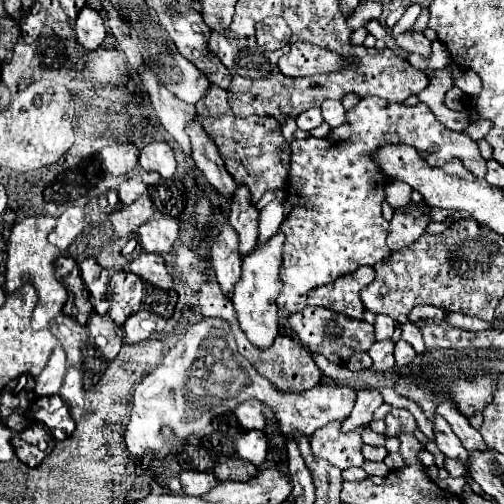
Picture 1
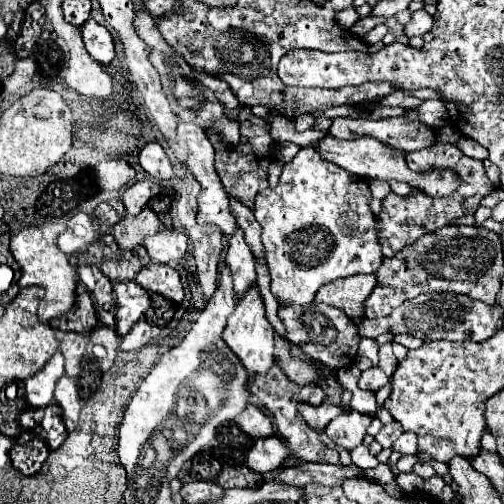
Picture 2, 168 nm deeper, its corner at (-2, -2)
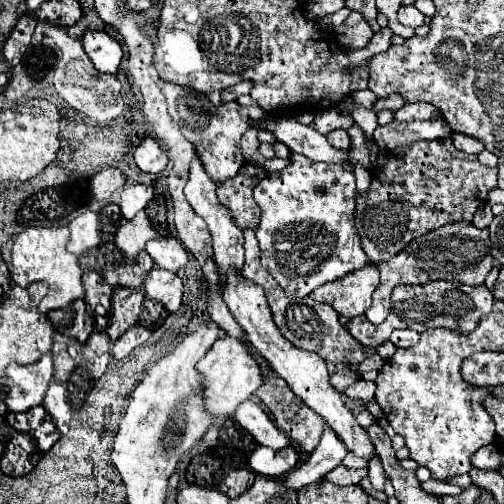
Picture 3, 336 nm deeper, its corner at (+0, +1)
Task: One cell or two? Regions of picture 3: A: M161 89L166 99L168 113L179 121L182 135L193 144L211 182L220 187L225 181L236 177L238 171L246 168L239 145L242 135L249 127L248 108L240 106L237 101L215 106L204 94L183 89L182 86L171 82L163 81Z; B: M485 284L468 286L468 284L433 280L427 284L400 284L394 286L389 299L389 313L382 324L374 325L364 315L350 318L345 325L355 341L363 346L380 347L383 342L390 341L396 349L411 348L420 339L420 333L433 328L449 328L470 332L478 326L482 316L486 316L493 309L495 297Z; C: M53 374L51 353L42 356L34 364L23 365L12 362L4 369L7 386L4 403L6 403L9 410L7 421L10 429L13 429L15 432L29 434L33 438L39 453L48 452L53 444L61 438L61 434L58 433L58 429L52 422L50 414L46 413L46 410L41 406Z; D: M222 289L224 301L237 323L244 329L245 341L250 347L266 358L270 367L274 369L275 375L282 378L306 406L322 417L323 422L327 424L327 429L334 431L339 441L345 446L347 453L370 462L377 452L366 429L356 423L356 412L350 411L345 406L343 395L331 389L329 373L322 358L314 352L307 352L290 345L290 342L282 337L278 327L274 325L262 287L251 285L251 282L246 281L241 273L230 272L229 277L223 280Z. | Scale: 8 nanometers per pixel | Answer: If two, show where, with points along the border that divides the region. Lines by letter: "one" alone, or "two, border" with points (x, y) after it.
A: one
B: two, border (419, 333), (410, 328), (396, 328), (390, 334), (389, 340)
C: two, border (40, 405), (35, 405), (20, 412), (9, 411)
D: one

